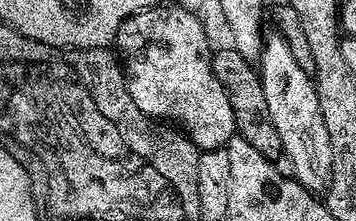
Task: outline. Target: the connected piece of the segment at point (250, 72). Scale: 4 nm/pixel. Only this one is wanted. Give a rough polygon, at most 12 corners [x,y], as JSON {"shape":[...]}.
{"shape":[[215,48],[210,70],[232,103],[237,136],[268,161],[283,156],[258,70]]}

